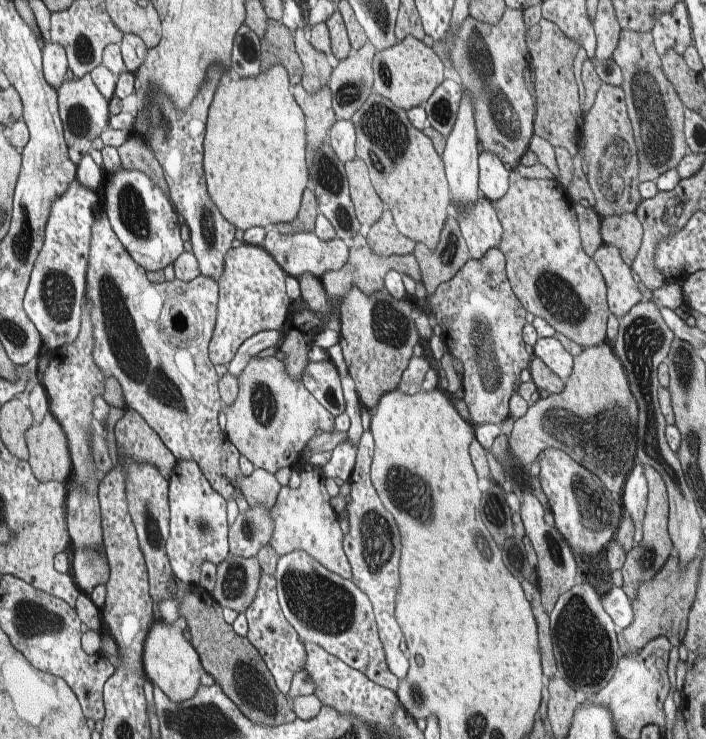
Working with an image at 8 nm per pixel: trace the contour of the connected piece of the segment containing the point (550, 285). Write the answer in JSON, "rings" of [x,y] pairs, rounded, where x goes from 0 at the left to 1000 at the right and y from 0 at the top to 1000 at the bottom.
{"rings":[[[728,229],[721,261],[697,276],[708,292],[710,306],[715,307],[715,321],[705,336],[715,344],[715,365],[721,383],[739,414],[756,429],[773,433],[788,449],[805,456],[826,472],[856,464],[863,414],[858,411],[860,384],[856,384],[857,376],[853,376],[851,365],[847,365],[839,346],[830,345],[829,336],[824,334],[816,277],[806,269],[802,254],[788,241],[749,244]]]}

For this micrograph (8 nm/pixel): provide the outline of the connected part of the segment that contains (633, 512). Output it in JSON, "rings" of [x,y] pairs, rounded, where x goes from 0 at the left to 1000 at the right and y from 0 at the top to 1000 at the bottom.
{"rings":[[[908,627],[904,631],[898,631],[897,640],[885,651],[885,666],[880,670],[887,691],[904,714],[907,714],[907,706],[912,705],[916,685],[916,664],[919,659],[916,658],[914,633]]]}

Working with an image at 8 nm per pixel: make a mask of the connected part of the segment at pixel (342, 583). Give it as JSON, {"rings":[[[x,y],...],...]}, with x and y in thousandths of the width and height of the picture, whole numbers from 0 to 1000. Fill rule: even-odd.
{"rings":[[[418,743],[397,752],[390,769],[399,831],[426,866],[452,873],[493,903],[511,908],[530,924],[562,938],[569,923],[551,907],[523,806],[497,783],[483,782],[459,765],[453,766],[436,746]]]}

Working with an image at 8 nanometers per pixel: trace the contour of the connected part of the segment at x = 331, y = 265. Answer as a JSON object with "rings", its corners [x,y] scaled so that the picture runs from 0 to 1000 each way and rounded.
{"rings":[[[382,309],[377,317],[371,334],[381,341],[391,355],[405,367],[408,373],[419,378],[443,375],[450,379],[463,367],[476,367],[492,357],[494,332],[477,321],[467,326],[450,322],[445,314],[426,313],[418,317],[402,318]]]}

